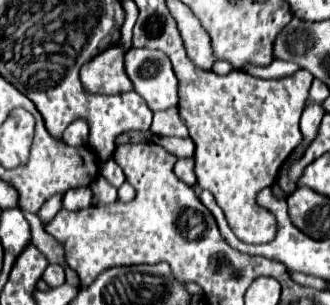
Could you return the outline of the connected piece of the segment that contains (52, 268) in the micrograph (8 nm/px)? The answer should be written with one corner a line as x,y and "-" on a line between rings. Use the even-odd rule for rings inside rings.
50,264
50,266
44,270
42,278
44,278
44,282
52,288
64,284
64,266
60,266
60,264

